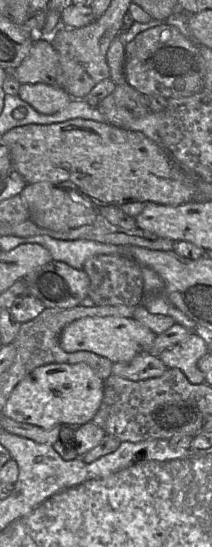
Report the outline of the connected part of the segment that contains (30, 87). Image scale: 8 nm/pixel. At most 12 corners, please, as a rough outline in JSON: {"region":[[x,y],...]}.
{"region":[[21,84],[17,96],[41,114],[72,99],[63,88]]}

